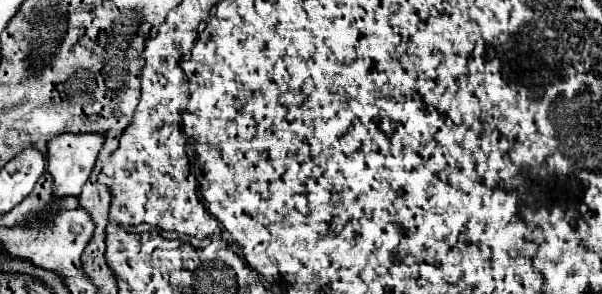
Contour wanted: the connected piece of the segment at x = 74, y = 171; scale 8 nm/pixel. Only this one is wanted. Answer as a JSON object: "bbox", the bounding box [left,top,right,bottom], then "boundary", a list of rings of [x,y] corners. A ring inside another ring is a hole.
{"bbox":[47,133,105,197],"boundary":[[[63,133],[59,137],[53,137],[47,143],[47,149],[49,149],[49,155],[47,155],[49,167],[47,169],[53,175],[55,195],[59,195],[59,197],[61,195],[75,195],[75,197],[81,195],[81,189],[87,183],[87,179],[95,167],[97,153],[99,153],[103,141],[105,141],[103,133]]]}

